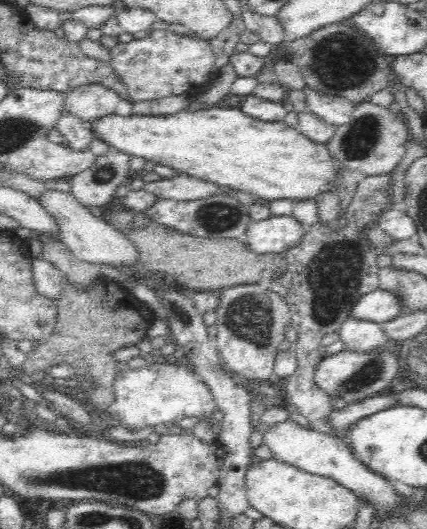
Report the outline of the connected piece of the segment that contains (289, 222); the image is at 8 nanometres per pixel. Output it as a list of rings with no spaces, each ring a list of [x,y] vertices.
[[[275,216],[257,222],[251,220],[245,229],[242,243],[255,254],[275,254],[298,245],[303,235],[302,226],[292,216]]]

